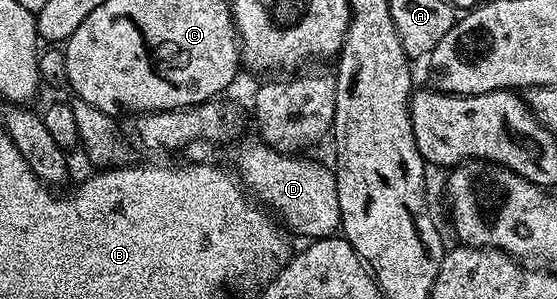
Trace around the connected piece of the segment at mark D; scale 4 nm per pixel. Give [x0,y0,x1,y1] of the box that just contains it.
[236,143,340,241]

